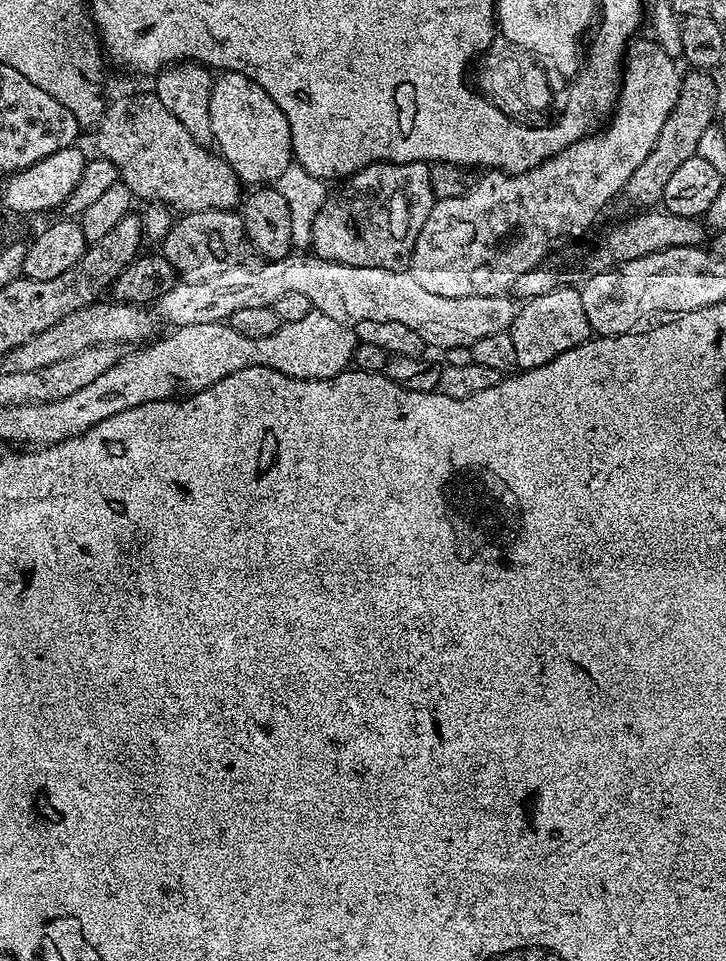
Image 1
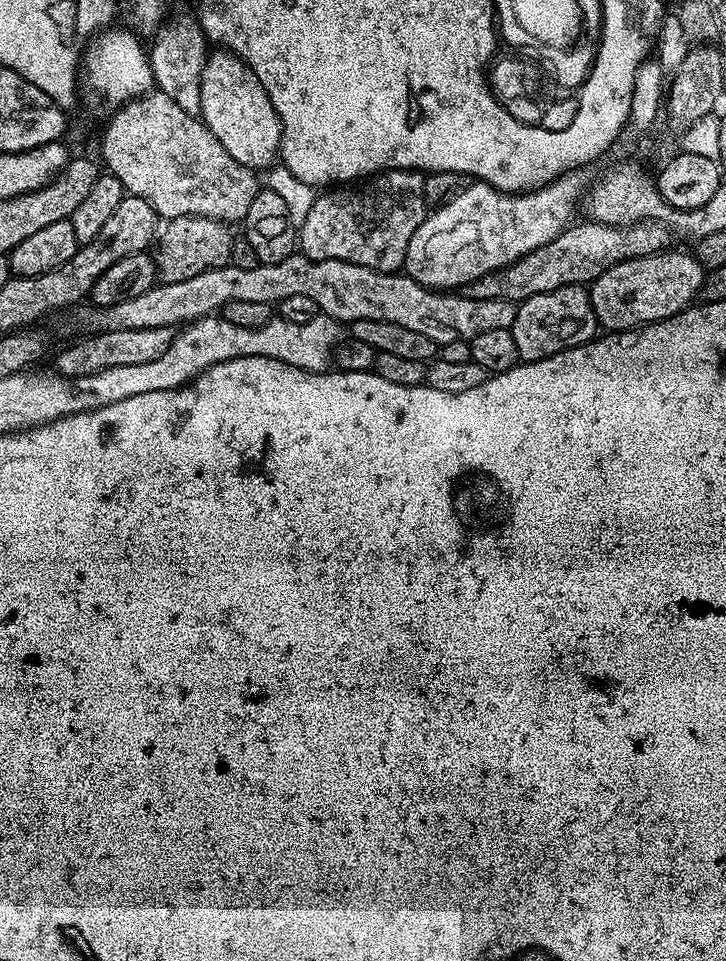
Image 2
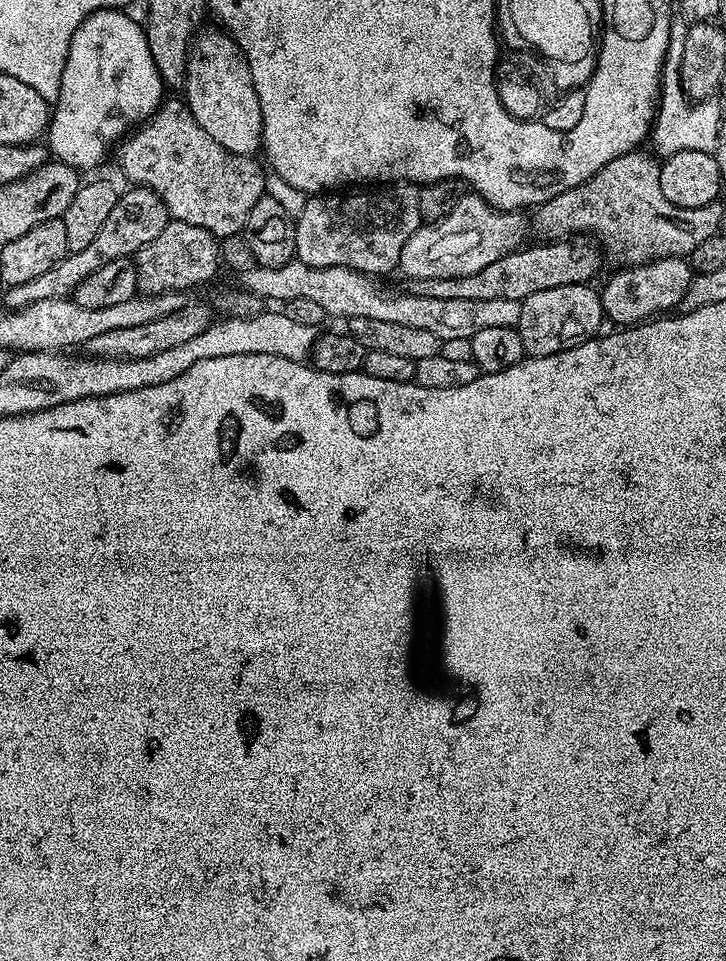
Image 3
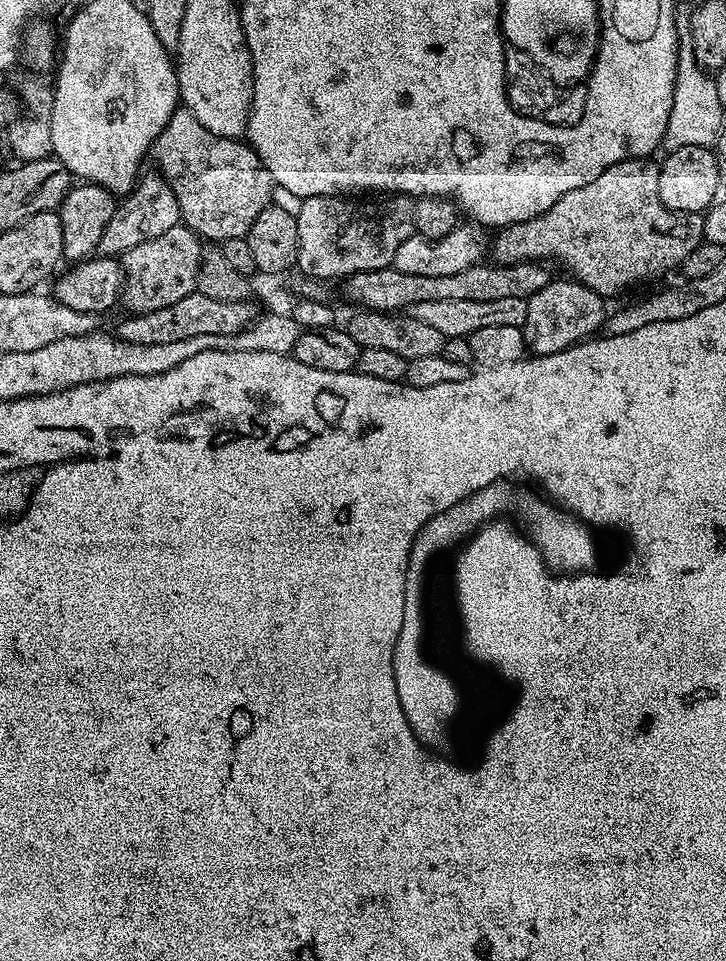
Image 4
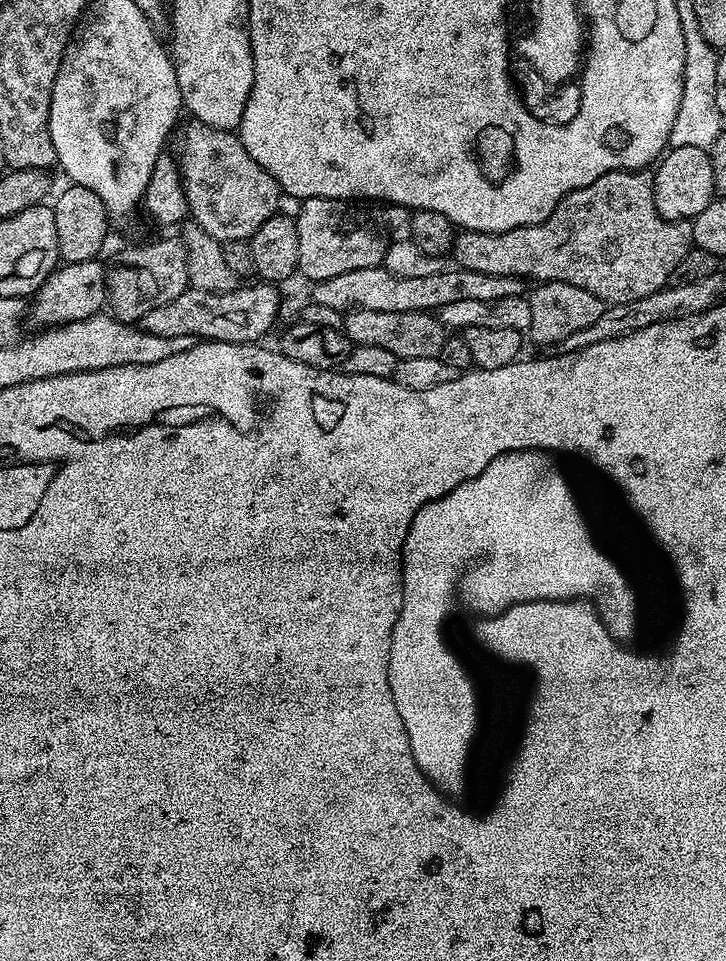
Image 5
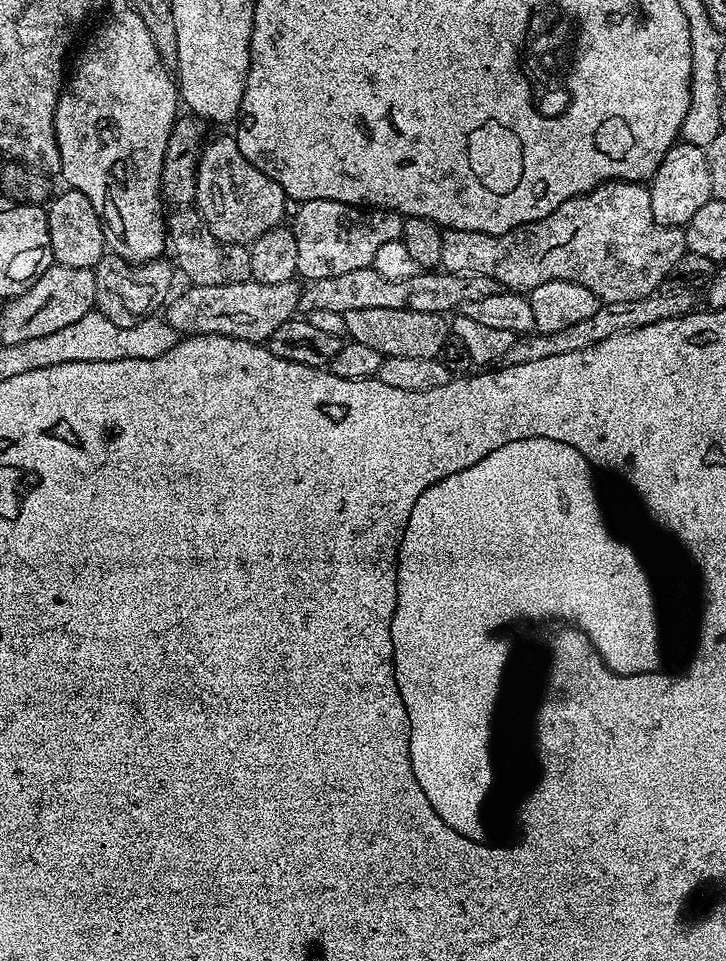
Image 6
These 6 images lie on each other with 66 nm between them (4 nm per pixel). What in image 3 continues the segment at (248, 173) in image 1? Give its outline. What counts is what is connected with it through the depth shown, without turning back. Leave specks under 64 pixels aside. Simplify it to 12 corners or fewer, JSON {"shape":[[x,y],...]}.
{"shape":[[197,31],[182,96],[218,146],[255,157],[258,90],[236,39]]}

